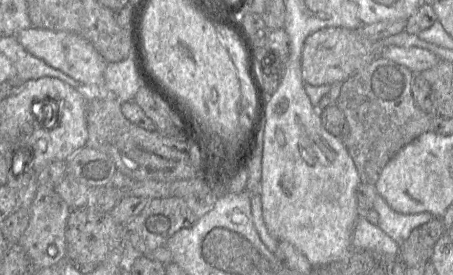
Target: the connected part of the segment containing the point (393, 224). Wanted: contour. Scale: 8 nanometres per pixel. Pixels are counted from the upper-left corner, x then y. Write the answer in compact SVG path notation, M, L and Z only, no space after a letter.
M379 194L374 200L373 209L379 215L377 226L398 244L407 239L415 228L430 222L434 218L428 212L417 214L398 213L391 209Z

